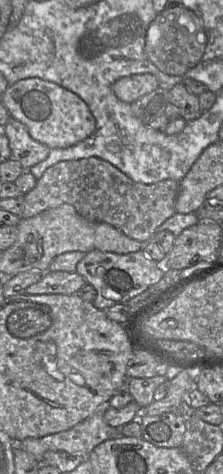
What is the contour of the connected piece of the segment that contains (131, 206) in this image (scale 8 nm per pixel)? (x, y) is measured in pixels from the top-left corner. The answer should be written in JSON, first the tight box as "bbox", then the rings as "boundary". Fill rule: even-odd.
{"bbox":[20,157,180,243],"boundary":[[[97,157],[61,161],[50,166],[36,186],[23,195],[24,210],[20,217],[31,218],[62,204],[70,204],[83,218],[107,223],[145,243],[153,240],[158,227],[176,213],[179,187],[180,183],[171,179],[155,184],[135,182],[111,163]]]}

